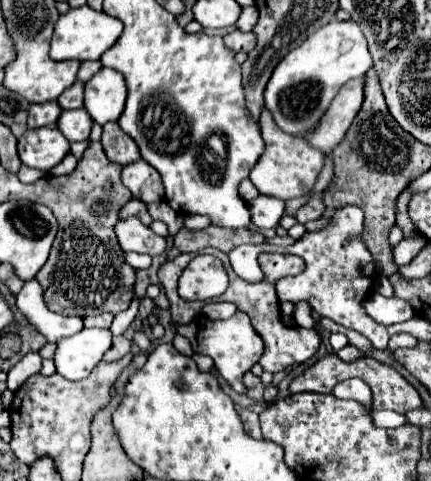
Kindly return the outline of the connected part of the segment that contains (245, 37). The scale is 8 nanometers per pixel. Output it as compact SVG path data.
M234 30L228 36L224 36L224 42L228 48L232 48L236 52L250 52L256 46L256 36L252 32Z

